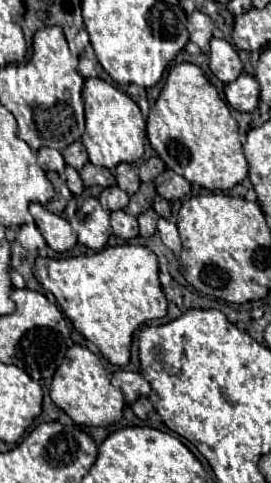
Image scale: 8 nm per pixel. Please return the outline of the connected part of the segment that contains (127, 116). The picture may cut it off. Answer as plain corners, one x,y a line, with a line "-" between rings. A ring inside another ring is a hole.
86,78
82,88
86,130
82,134
82,144
94,166
114,170
120,162
136,162
144,154
146,140
146,120
138,104
124,92
108,84
102,78

